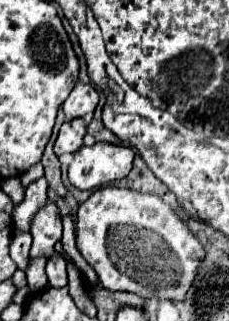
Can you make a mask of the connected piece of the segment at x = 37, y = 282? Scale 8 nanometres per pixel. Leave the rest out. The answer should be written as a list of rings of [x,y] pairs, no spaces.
[[[45,258],[31,260],[31,262],[29,262],[29,268],[25,270],[31,292],[41,292],[41,290],[49,288],[49,284],[47,284],[47,276],[45,276],[45,262],[47,262]]]

